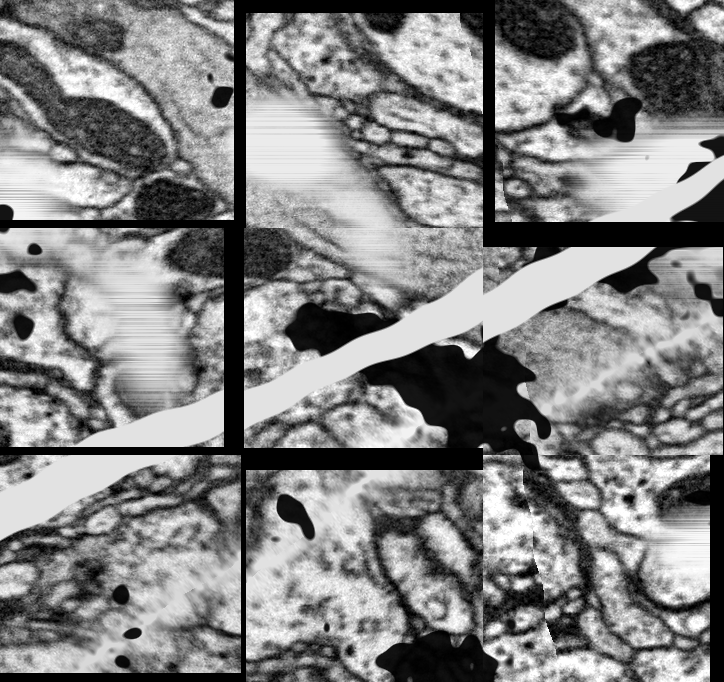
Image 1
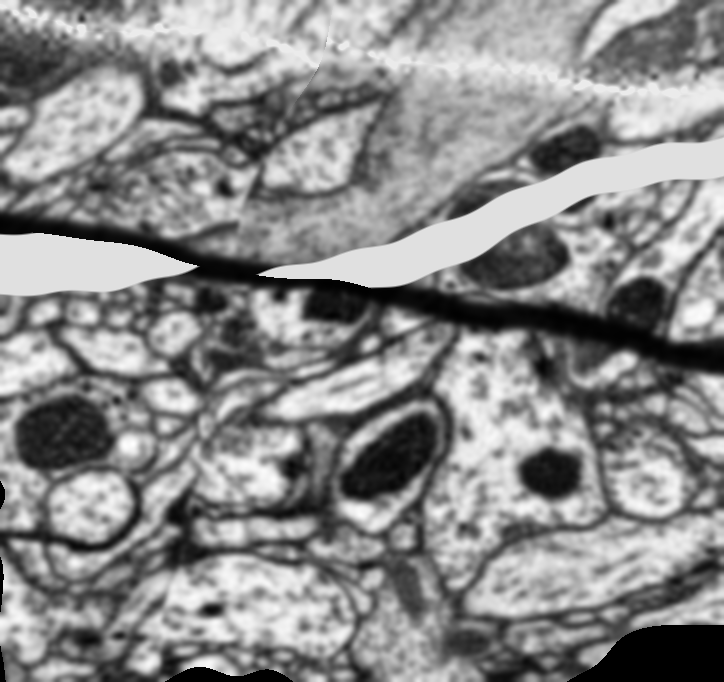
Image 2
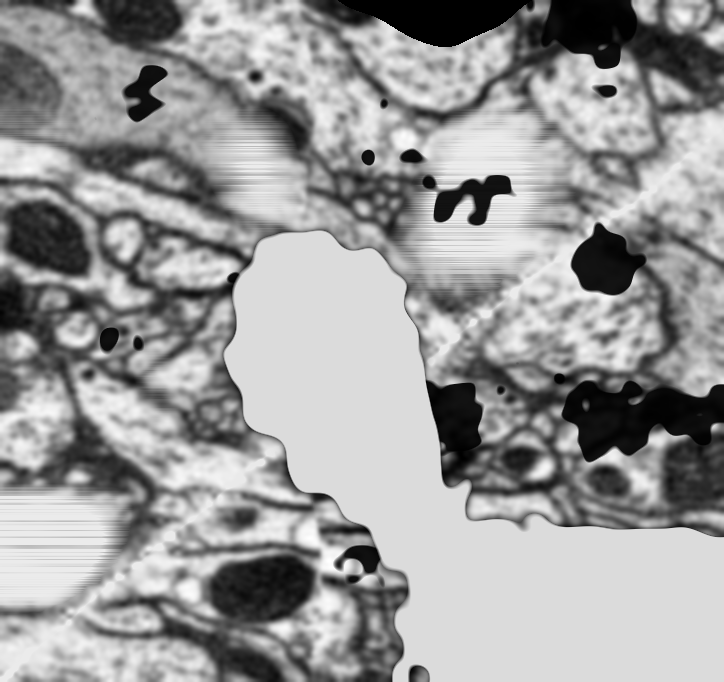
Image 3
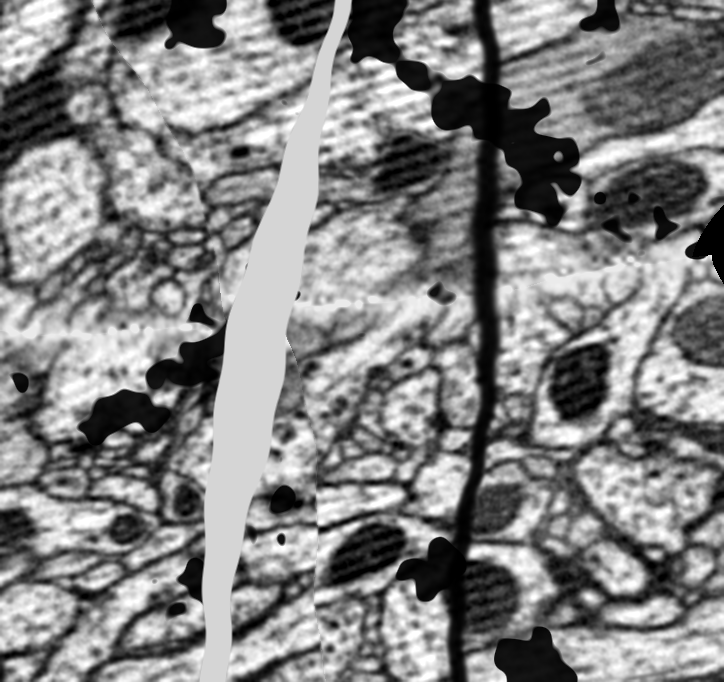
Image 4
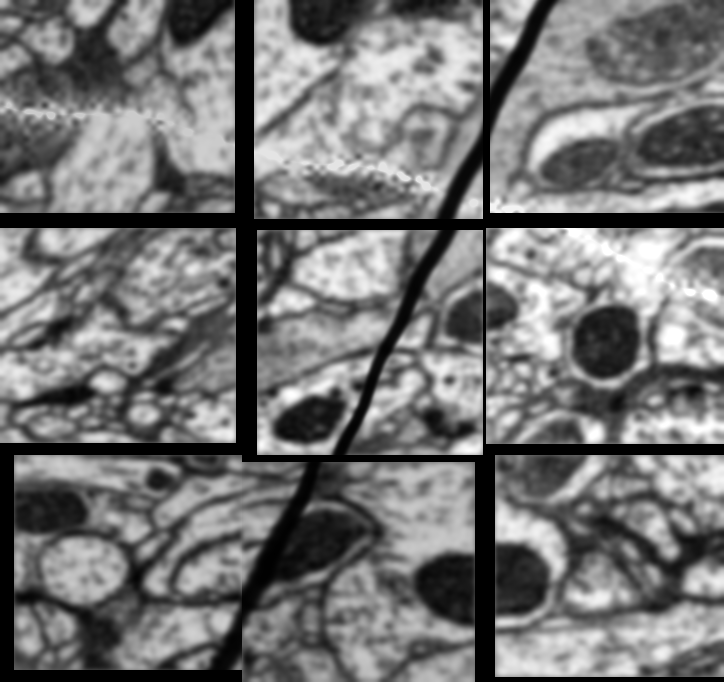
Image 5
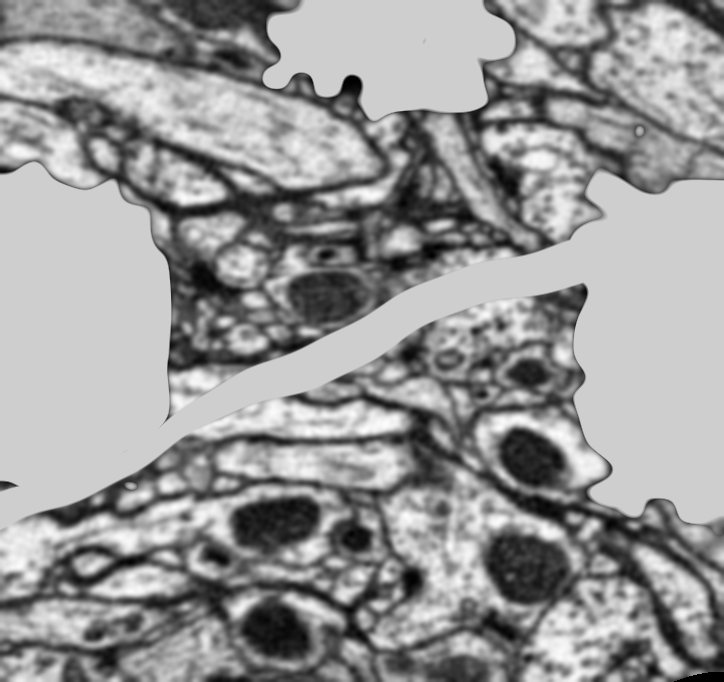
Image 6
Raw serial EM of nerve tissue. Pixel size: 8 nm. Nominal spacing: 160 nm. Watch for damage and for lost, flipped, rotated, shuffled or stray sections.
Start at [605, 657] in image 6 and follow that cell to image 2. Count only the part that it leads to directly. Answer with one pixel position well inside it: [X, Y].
[245, 597]

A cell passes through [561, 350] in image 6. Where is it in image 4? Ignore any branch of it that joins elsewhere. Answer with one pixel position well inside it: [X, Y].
[135, 492]

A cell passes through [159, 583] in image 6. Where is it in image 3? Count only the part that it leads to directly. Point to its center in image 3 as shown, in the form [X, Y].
[140, 619]

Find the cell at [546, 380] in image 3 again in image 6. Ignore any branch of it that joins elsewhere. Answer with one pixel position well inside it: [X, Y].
[445, 137]

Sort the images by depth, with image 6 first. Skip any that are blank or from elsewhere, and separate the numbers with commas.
6, 3, 4, 5, 2, 1

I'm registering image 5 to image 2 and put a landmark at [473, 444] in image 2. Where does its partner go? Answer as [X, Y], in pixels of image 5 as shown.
[381, 556]

